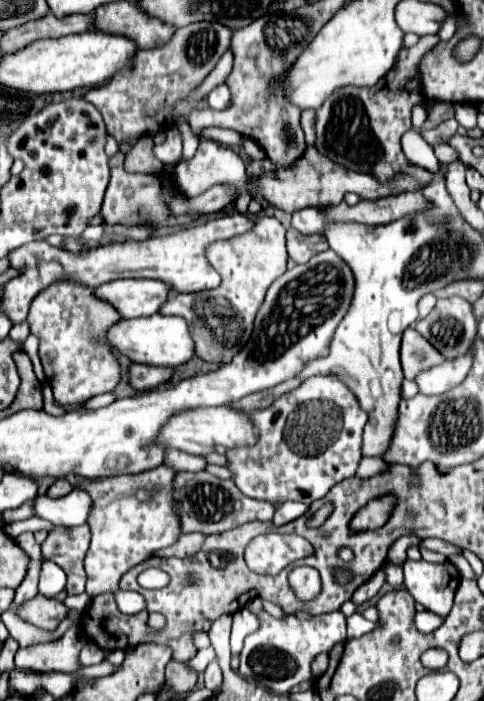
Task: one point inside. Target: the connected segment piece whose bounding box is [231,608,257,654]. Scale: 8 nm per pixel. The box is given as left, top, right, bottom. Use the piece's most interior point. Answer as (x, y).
(244, 622)

